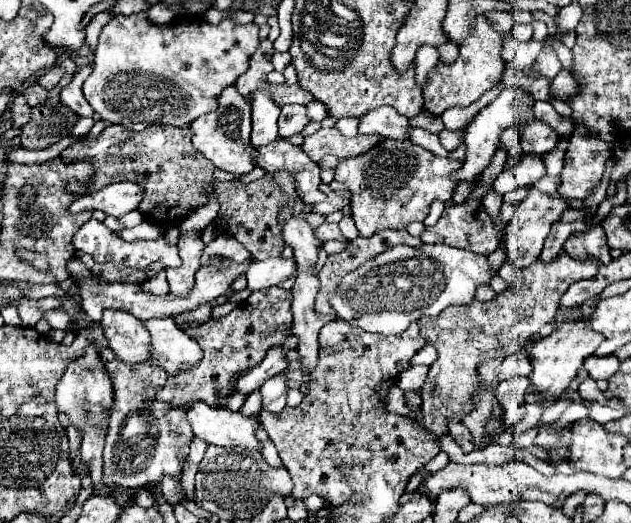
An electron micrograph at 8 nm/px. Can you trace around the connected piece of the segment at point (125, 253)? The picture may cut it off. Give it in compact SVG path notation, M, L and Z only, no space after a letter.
M90 219L86 221L80 231L74 235L74 247L76 251L80 253L88 253L92 255L92 259L96 263L124 263L126 267L146 267L154 261L162 261L166 267L178 267L181 265L180 255L178 255L178 247L176 245L170 245L164 235L160 235L158 239L154 241L124 241L120 239L114 231L110 231L102 221L96 221L96 219Z

